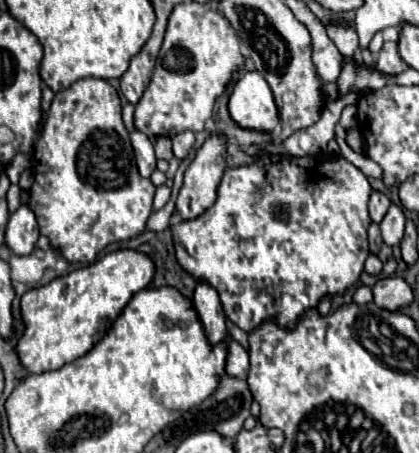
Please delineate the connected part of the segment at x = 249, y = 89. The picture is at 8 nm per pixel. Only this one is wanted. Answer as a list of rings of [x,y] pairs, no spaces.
[[[247,72],[235,84],[229,98],[229,112],[237,124],[263,132],[273,132],[279,122],[271,88],[259,72]]]

